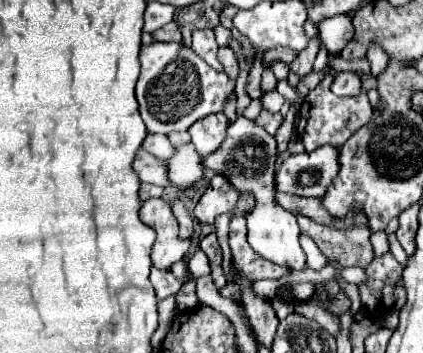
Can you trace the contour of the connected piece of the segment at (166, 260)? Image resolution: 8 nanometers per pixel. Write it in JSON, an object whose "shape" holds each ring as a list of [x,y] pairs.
{"shape":[[[147,199],[147,203],[143,203],[139,209],[139,217],[157,231],[157,239],[151,251],[151,261],[155,267],[169,269],[175,261],[181,261],[181,257],[187,255],[189,241],[179,237],[179,223],[165,199]]]}

